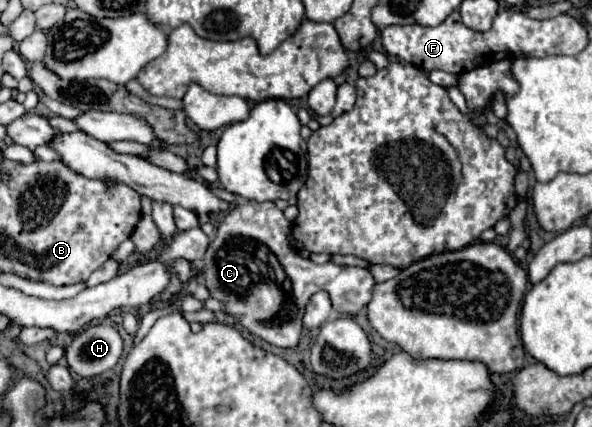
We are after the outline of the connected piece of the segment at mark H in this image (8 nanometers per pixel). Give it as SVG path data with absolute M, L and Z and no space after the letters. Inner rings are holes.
M92 324L74 334L66 346L66 364L70 372L82 378L94 378L112 370L122 356L122 338L116 328Z

